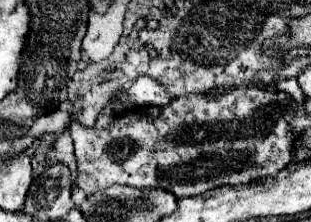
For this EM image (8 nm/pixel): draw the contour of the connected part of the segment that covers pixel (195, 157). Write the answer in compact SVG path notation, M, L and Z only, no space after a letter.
M237 88L231 90L219 98L211 98L209 94L185 94L185 96L177 96L171 100L171 104L165 106L139 106L139 108L129 108L125 112L117 112L117 114L101 114L95 122L93 128L85 128L79 126L77 122L71 124L71 138L75 142L75 158L77 158L77 178L75 184L87 194L95 194L95 190L99 188L109 188L113 184L125 184L125 186L135 186L135 188L165 188L169 192L173 192L177 198L191 198L191 196L199 196L201 192L207 192L211 188L223 186L223 184L231 184L231 186L239 186L239 184L249 184L251 180L259 180L259 178L267 178L267 176L275 176L279 170L283 170L289 162L291 162L291 130L289 124L295 116L295 102L285 94L285 92L267 92L261 88Z

